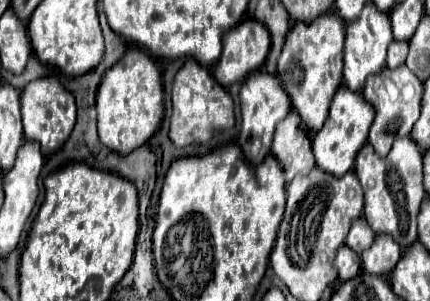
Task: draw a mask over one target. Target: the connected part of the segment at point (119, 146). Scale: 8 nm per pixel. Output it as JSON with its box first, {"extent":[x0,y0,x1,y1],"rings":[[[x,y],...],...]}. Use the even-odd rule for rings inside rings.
{"extent":[97,47,163,155],"rings":[[[133,47],[105,73],[97,89],[99,141],[121,155],[141,147],[159,127],[163,117],[161,71],[147,51]]]}

